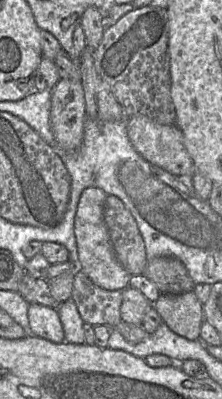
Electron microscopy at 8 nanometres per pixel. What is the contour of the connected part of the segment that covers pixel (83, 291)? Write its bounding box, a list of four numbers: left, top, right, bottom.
[71,269,122,328]

